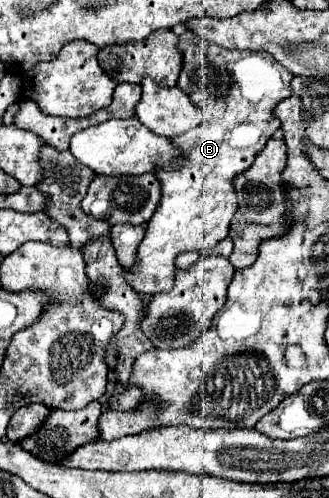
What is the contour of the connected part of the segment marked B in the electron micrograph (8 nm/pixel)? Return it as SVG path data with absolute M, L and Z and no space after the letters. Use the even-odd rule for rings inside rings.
M192 31L180 35L180 49L184 67L176 87L192 99L206 119L198 127L170 139L182 161L178 169L154 169L162 185L162 203L148 221L146 237L138 247L136 271L124 271L126 281L138 293L148 295L174 287L176 255L214 249L216 243L228 237L230 221L238 211L232 181L252 165L256 153L280 127L272 111L282 99L292 95L288 91L292 73L266 53L220 49ZM254 65L258 65L258 73L254 73Z

